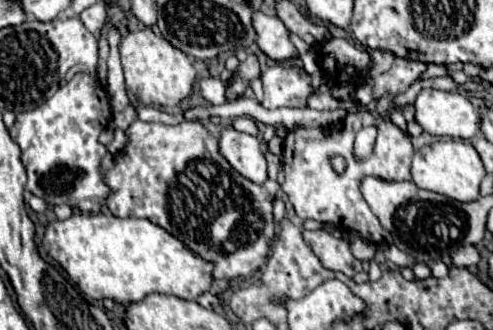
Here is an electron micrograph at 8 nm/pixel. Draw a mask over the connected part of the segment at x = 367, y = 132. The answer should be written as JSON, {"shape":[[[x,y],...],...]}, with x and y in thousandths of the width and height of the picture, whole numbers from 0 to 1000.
{"shape":[[[732,388],[724,400],[724,424],[720,424],[720,473],[728,479],[744,479],[757,455],[757,436],[761,436],[761,418],[765,418],[765,388]]]}

